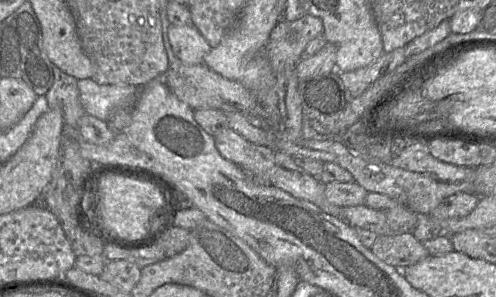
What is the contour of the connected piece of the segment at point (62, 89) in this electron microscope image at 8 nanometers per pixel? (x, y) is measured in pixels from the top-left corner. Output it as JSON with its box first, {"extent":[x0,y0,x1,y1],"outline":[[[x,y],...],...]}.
{"extent":[45,64,86,128],"outline":[[[52,64],[54,82],[45,94],[49,109],[60,108],[64,121],[78,128],[81,117],[86,113],[79,99],[78,79],[63,72]]]}

